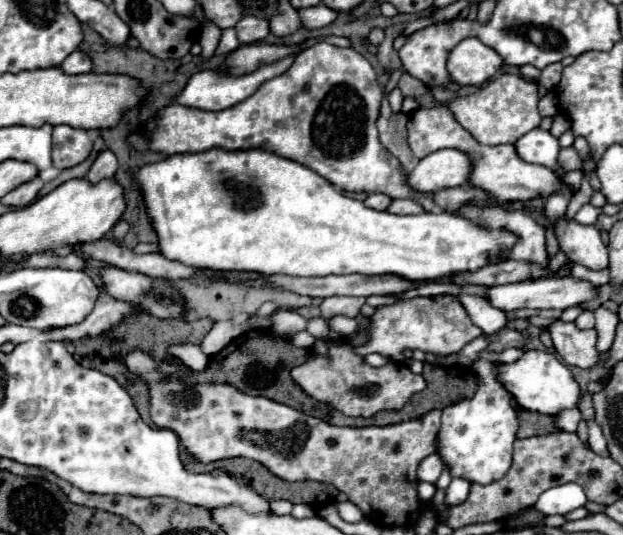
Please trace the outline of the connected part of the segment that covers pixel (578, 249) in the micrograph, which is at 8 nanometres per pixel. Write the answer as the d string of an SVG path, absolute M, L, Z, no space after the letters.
M317 41L315 45L311 45L309 49L305 49L303 53L297 55L297 59L293 61L293 65L279 77L273 77L269 81L265 81L251 97L247 97L245 101L229 107L229 109L221 109L221 111L203 111L203 109L193 109L193 107L185 107L185 105L169 105L161 111L159 123L147 123L147 131L151 133L147 139L141 135L131 135L129 143L135 149L151 149L157 153L165 153L165 155L173 155L177 151L181 153L201 153L205 149L265 149L271 153L277 153L279 157L297 161L309 169L313 169L315 173L319 173L321 177L325 177L329 183L333 183L337 189L341 191L363 191L363 193L385 193L391 199L419 199L419 197L431 197L433 203L443 209L443 211L457 211L461 207L469 205L477 205L477 207L485 207L489 201L493 201L495 205L507 209L507 211L525 211L529 213L541 227L553 227L555 237L559 241L561 251L567 255L569 261L585 265L587 269L603 269L607 267L607 247L601 239L601 231L595 225L581 225L575 219L567 219L557 217L555 221L551 221L547 217L545 211L535 209L533 205L521 203L521 201L509 201L509 203L501 203L497 201L493 195L489 195L485 189L481 187L447 187L447 189L439 189L433 193L421 193L417 189L413 189L407 183L407 173L403 171L401 163L397 161L397 157L393 157L381 143L377 137L377 127L375 121L379 117L379 107L381 107L381 85L377 83L377 75L371 67L371 63L357 53L355 49L347 47L337 47L325 41Z

